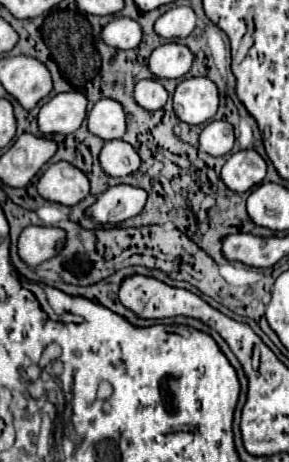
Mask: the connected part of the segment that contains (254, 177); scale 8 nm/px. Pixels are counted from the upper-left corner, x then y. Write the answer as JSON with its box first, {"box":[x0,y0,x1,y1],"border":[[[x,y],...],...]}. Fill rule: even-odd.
{"box":[220,150,266,192],"border":[[[240,150],[232,154],[222,166],[220,178],[232,192],[248,192],[266,176],[266,162],[254,150]]]}

